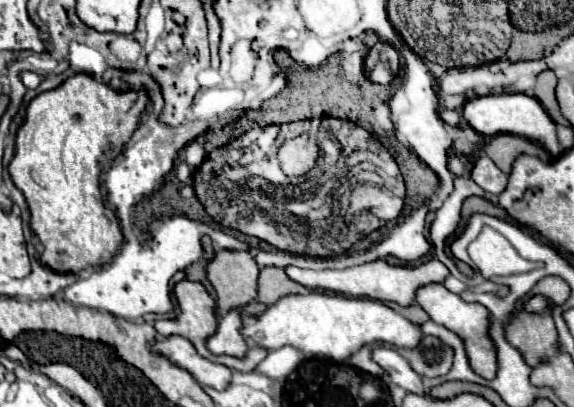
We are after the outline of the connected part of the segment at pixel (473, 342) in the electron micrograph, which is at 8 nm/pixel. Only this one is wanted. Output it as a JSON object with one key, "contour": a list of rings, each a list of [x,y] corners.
{"contour":[[[432,283],[426,287],[420,287],[416,293],[416,303],[430,315],[432,321],[444,325],[446,329],[450,329],[452,333],[456,333],[462,341],[464,341],[464,349],[470,361],[470,367],[474,373],[478,373],[484,379],[494,379],[496,377],[496,347],[494,341],[490,337],[490,313],[486,311],[486,307],[478,305],[478,303],[466,303],[462,301],[458,295],[450,293],[444,285],[440,283]]]}

